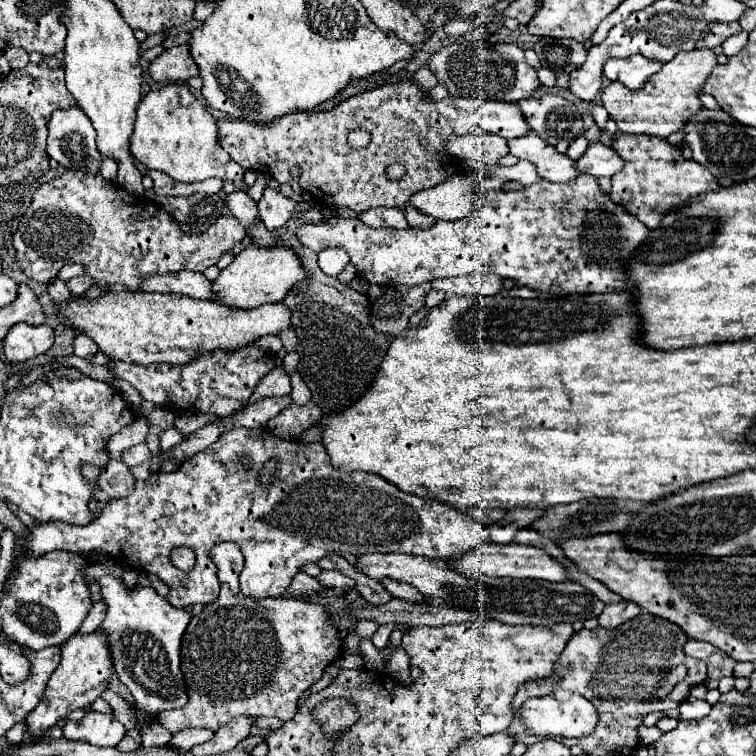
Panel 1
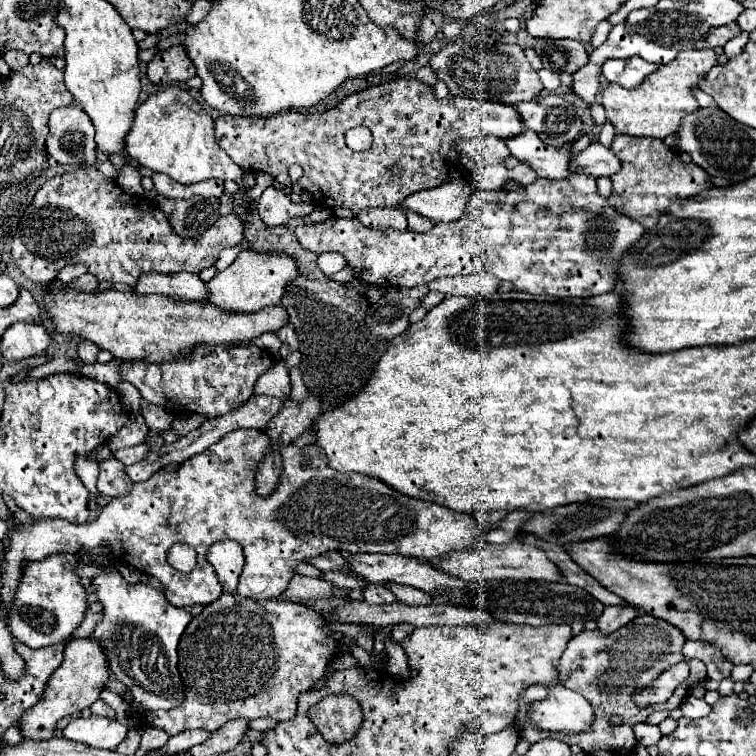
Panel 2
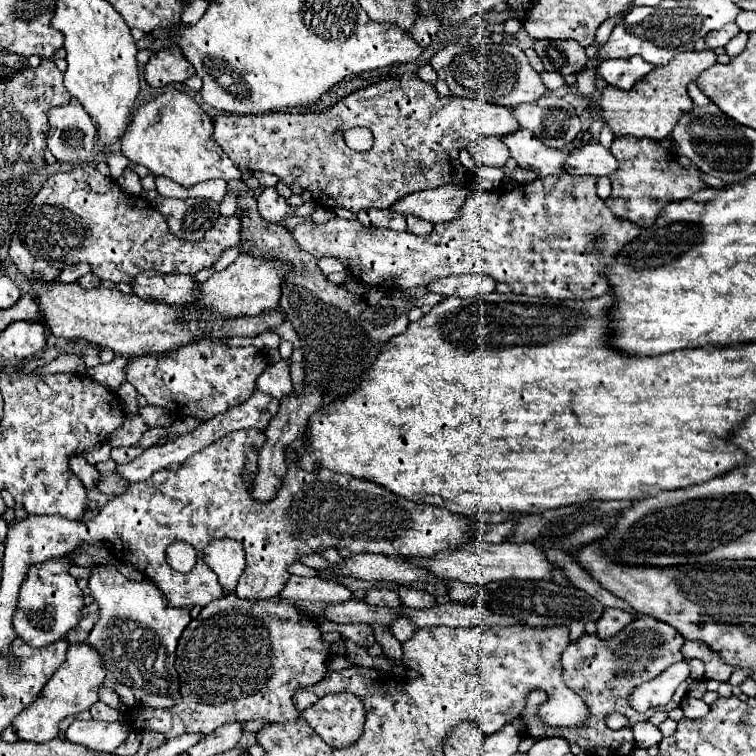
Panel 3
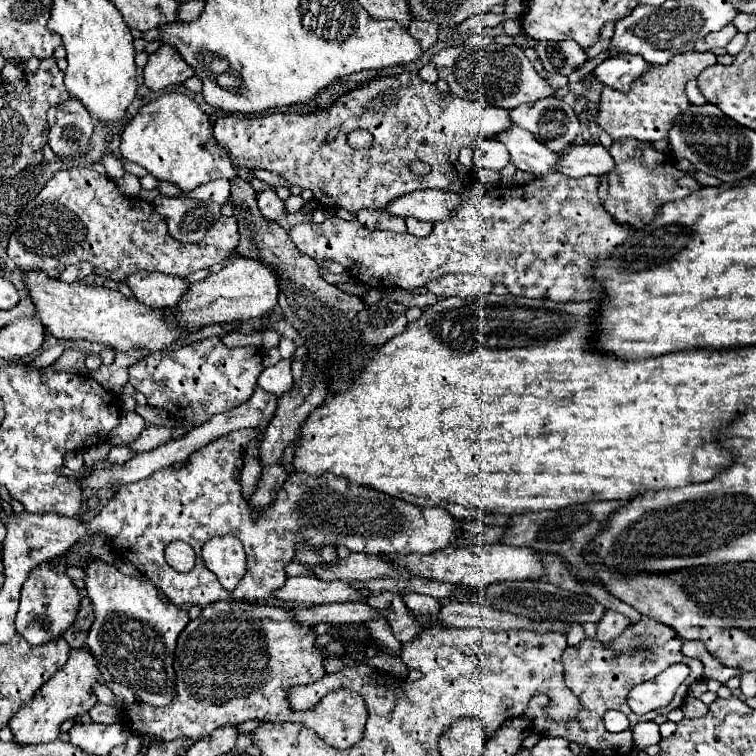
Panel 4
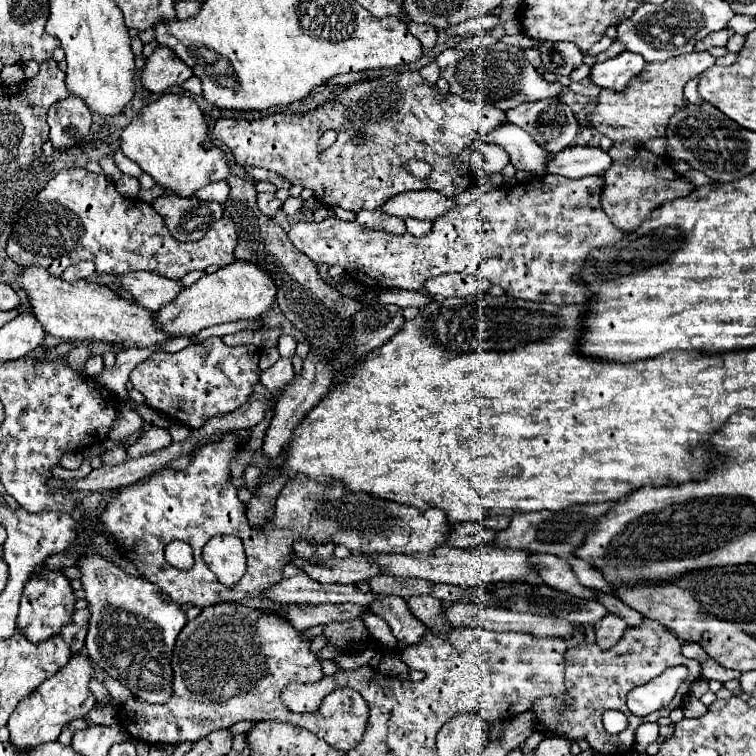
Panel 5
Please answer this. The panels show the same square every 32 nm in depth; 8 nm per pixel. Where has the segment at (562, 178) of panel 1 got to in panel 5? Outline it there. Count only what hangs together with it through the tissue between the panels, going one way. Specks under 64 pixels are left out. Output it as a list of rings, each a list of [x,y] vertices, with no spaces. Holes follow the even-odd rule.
[[[506,124],[504,128],[498,128],[496,132],[484,134],[478,138],[478,142],[492,142],[492,144],[504,146],[506,152],[510,154],[510,162],[518,170],[524,170],[536,176],[544,176],[548,172],[546,168],[552,154],[540,144],[536,144],[536,140],[532,140],[528,132],[524,132],[522,128],[514,124]]]

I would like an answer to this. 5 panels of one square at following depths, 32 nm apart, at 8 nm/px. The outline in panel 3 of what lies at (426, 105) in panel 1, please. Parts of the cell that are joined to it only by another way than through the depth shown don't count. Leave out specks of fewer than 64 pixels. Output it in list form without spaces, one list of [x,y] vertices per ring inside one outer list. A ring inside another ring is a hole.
[[[404,74],[400,80],[384,80],[352,92],[332,108],[318,114],[286,114],[274,112],[268,116],[232,116],[222,114],[214,120],[214,138],[222,150],[232,158],[238,168],[264,170],[276,174],[286,186],[300,184],[310,190],[314,200],[324,208],[348,208],[358,214],[364,208],[390,208],[404,196],[438,188],[450,182],[460,186],[469,184],[469,172],[459,161],[460,148],[476,138],[484,136],[506,136],[520,130],[514,110],[498,104],[488,104],[484,100],[468,100],[460,96],[438,98],[432,84],[422,82],[416,74]],[[366,126],[374,134],[374,146],[368,152],[354,152],[344,144],[344,132],[348,128]],[[292,166],[302,168],[298,178],[292,176]]]

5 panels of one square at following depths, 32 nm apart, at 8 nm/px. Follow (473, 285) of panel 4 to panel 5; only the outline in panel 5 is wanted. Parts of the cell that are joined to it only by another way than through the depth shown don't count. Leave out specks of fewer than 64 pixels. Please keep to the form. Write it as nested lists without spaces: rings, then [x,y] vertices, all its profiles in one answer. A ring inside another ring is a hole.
[[[444,274],[438,278],[430,278],[424,288],[432,294],[432,296],[472,296],[472,294],[484,294],[490,288],[488,280],[482,280],[478,276],[470,276],[470,274]]]

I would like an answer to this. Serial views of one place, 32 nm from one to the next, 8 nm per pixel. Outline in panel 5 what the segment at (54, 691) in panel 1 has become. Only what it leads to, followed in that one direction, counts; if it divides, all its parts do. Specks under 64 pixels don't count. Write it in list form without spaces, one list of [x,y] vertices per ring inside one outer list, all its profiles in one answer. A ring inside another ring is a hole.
[[[78,652],[72,654],[68,664],[60,668],[60,672],[56,672],[44,684],[40,684],[36,694],[32,692],[32,696],[24,700],[24,704],[20,704],[20,708],[16,708],[16,712],[10,716],[8,720],[10,742],[16,748],[26,750],[44,742],[58,740],[60,730],[66,722],[72,722],[74,718],[84,718],[94,708],[96,698],[88,686],[92,678],[94,678],[94,666],[92,666],[90,656],[78,654]]]

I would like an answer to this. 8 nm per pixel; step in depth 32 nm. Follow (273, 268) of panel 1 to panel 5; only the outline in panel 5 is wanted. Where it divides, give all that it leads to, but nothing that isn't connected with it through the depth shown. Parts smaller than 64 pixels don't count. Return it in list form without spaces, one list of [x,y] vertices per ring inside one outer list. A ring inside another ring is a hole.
[[[234,260],[228,266],[220,268],[214,274],[202,276],[192,286],[184,288],[176,302],[158,310],[158,322],[170,332],[172,336],[192,336],[202,328],[222,324],[222,322],[236,322],[236,320],[254,320],[260,318],[264,312],[272,308],[276,302],[276,284],[264,268],[254,262]]]

